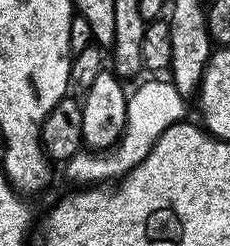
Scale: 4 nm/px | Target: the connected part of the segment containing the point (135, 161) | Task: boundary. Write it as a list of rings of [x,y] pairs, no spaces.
[[[168,79],[162,81],[146,81],[138,90],[129,94],[126,103],[126,131],[121,142],[109,151],[80,151],[69,162],[68,168],[74,172],[78,183],[106,183],[111,179],[121,178],[137,167],[152,151],[152,147],[160,139],[162,132],[168,127],[179,124],[186,113],[187,98],[176,91],[176,87]]]

